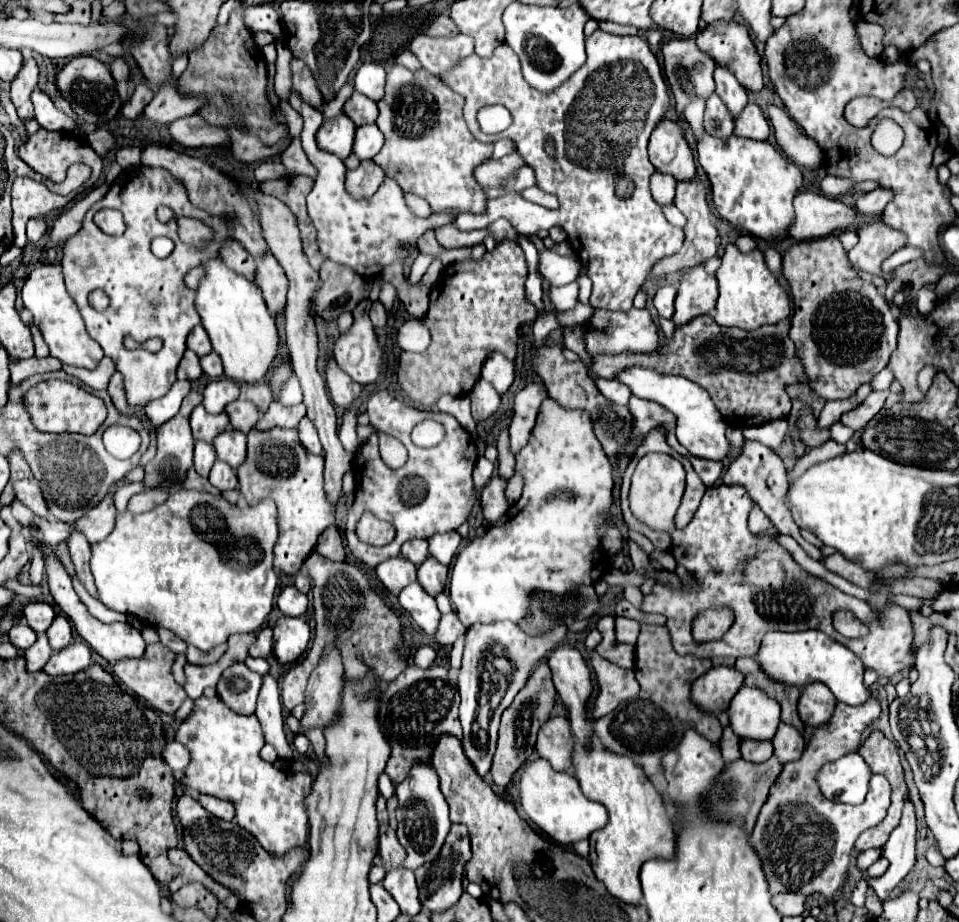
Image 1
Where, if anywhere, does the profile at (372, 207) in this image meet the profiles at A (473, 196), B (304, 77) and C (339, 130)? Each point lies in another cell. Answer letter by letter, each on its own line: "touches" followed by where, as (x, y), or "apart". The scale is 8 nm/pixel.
A: touches (396, 182)
B: touches (305, 102)
C: touches (321, 149)

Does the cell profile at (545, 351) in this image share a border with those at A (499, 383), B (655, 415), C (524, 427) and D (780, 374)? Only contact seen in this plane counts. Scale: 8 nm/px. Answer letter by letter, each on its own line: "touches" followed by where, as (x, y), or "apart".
A: apart
B: touches (631, 421)
C: touches (543, 385)
D: touches (589, 374)

